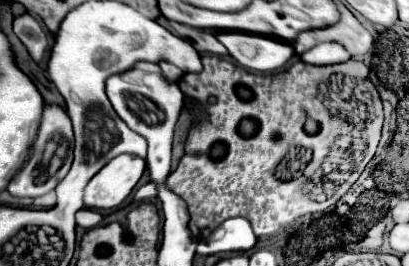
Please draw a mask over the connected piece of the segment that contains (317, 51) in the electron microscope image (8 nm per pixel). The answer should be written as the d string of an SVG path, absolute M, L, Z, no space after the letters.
M320 43L301 55L301 60L310 65L334 65L348 61L350 55L338 43Z

